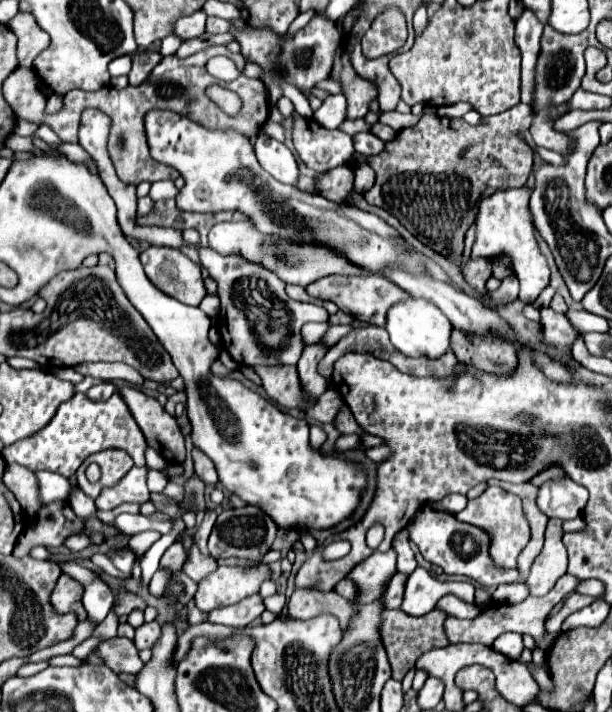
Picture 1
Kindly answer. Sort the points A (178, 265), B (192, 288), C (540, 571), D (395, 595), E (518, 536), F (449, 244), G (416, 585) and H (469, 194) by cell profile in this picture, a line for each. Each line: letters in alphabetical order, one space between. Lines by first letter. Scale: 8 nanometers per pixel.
A B
C
D
E
F H
G

